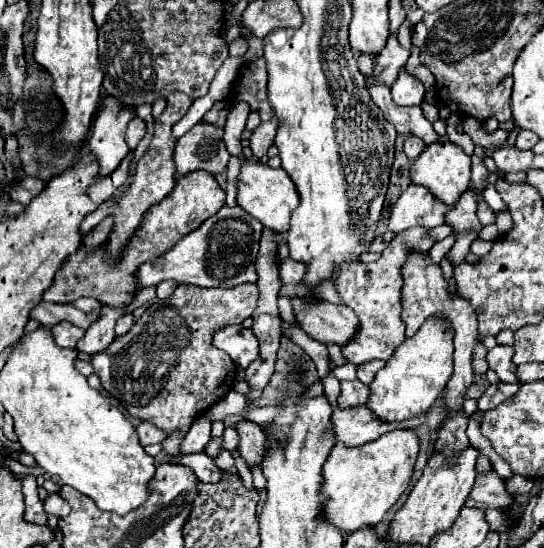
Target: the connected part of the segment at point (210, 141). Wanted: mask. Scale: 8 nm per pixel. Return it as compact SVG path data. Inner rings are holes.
M194 125L174 149L178 175L188 175L192 171L206 171L210 175L224 173L228 165L228 151L224 147L222 135L224 131L212 125Z

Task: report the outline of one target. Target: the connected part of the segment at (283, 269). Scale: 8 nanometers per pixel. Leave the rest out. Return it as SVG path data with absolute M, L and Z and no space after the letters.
M290 257L280 263L279 277L283 285L299 284L304 279L304 273L306 273L306 265Z

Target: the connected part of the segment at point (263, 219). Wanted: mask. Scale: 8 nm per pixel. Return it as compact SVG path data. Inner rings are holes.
M244 161L240 175L236 179L236 203L250 213L252 217L256 217L264 227L270 227L278 233L288 231L290 225L290 213L298 207L300 197L298 191L292 183L292 179L288 177L288 173L284 169L272 169L264 163L254 163L254 161Z

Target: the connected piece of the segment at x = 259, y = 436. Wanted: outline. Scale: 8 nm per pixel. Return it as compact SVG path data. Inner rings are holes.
M242 419L238 421L236 431L240 435L240 443L238 443L240 455L246 459L248 465L260 463L264 457L264 439L266 439L262 429L256 423Z

